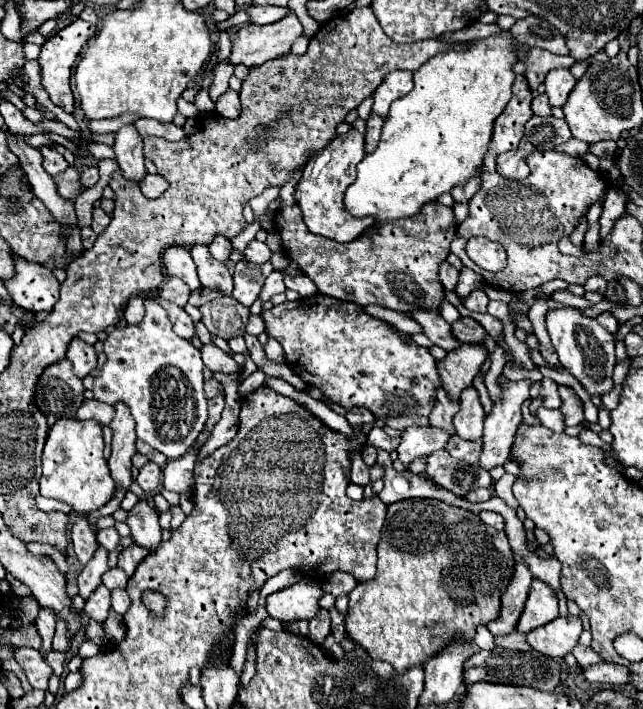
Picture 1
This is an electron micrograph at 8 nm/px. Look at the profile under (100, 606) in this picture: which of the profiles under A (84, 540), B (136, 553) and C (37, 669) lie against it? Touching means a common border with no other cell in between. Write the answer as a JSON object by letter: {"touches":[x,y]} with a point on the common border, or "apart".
{"A":"apart","B":"apart","C":"apart"}

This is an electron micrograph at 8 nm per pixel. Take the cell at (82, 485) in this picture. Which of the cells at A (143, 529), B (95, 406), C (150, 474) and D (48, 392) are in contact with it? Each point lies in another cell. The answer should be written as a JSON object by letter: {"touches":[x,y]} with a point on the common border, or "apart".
{"A":"apart","B":{"touches":[88,420]},"C":"apart","D":{"touches":[60,418]}}

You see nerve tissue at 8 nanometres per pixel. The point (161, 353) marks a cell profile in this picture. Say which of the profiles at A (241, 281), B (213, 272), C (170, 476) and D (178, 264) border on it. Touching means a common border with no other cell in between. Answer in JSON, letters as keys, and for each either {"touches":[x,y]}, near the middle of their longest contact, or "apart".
{"A":"apart","B":"apart","C":{"touches":[180,456]},"D":"apart"}

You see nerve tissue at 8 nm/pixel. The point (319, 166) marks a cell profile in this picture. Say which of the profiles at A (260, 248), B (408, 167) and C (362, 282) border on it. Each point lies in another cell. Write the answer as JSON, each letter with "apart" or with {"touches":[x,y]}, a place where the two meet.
{"A":"apart","B":{"touches":[346,190]},"C":{"touches":[318,234]}}

